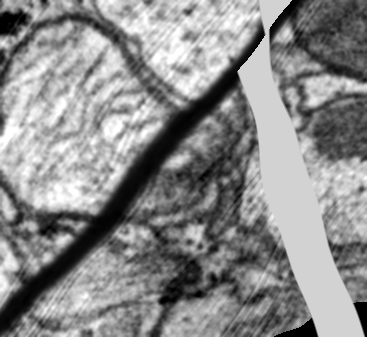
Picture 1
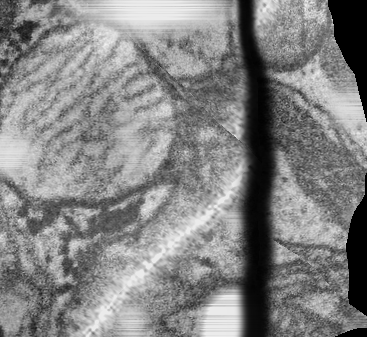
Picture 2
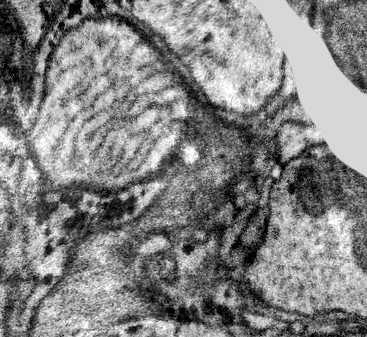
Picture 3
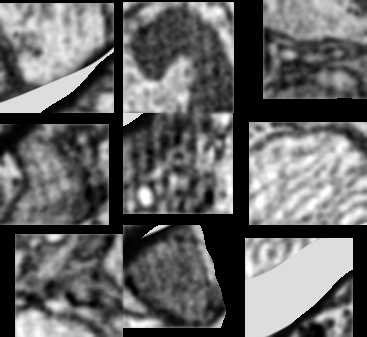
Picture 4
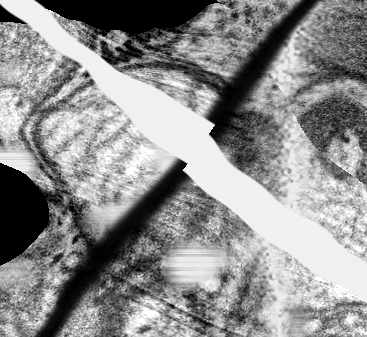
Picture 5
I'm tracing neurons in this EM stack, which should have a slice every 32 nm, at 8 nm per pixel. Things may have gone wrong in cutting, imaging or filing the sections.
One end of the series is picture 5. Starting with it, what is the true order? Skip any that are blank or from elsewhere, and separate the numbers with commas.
5, 4, 3, 2, 1

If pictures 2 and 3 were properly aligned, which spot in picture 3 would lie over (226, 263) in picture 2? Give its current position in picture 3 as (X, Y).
(203, 277)

